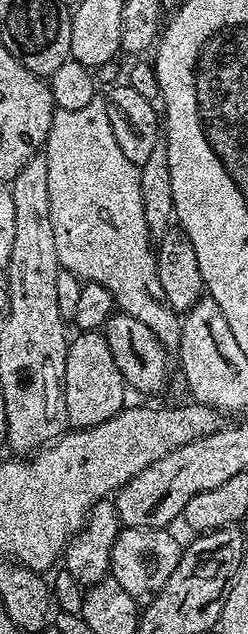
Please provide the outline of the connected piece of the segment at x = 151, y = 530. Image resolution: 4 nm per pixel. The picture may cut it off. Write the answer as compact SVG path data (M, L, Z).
M122 526L117 535L115 545L111 549L111 561L109 562L111 577L115 581L119 581L119 585L123 585L123 589L127 589L127 593L131 593L131 597L139 605L149 604L163 589L163 585L167 585L167 577L171 577L171 573L175 573L175 565L179 565L183 547L182 544L177 544L177 539L171 532L172 530L160 527Z

